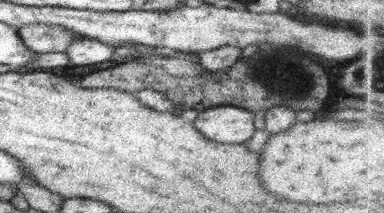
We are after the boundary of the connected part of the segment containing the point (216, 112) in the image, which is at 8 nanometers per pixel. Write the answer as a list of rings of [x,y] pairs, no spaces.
[[[216,106],[199,112],[192,125],[216,143],[245,143],[254,135],[254,113],[234,106]]]

